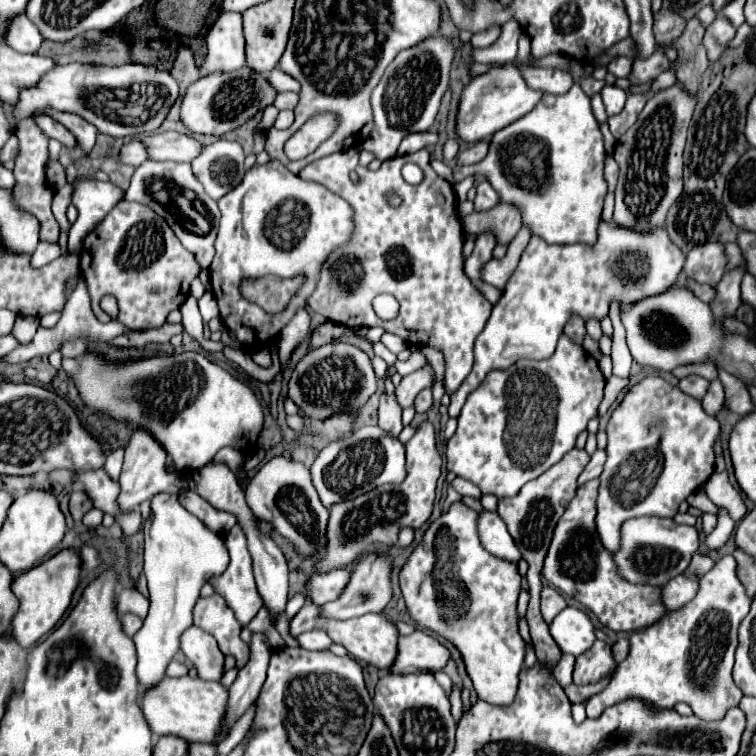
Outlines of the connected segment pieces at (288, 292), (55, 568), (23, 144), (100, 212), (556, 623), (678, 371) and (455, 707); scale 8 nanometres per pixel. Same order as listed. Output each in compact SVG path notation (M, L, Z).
M262 276L262 278L244 278L240 282L240 294L248 300L264 308L266 312L280 312L292 298L292 294L302 284L302 276L292 280L284 280L278 276Z
M66 548L14 578L12 592L20 600L20 610L12 620L12 630L14 630L14 638L22 648L34 646L64 616L64 612L72 602L72 594L80 584L80 572L82 572L80 552L74 548Z
M26 118L26 120L18 122L14 134L18 136L18 142L20 142L20 150L18 150L16 166L14 166L14 178L16 178L16 184L14 184L14 188L12 188L14 204L16 204L20 210L32 214L32 216L40 222L40 240L44 240L44 242L58 242L60 228L58 228L56 218L54 218L52 212L50 212L50 202L52 202L54 190L50 188L50 184L48 184L48 180L46 180L48 138L40 132L40 128L36 126L36 122L34 122L32 118Z
M82 178L74 182L76 190L72 196L72 204L78 208L80 216L76 226L72 226L72 234L68 236L68 252L78 254L82 248L84 236L120 202L124 200L124 190L114 186L112 182L96 182L92 178Z
M564 608L550 624L550 634L562 652L580 656L594 642L594 626L578 608Z
M684 364L684 366L680 366L680 368L674 368L672 374L674 374L676 378L684 378L684 376L690 376L690 374L698 374L698 376L706 378L706 380L718 378L714 364Z
M454 685L451 696L449 698L451 703L451 712L454 716L454 719L458 722L462 716L462 698L461 698L461 690Z

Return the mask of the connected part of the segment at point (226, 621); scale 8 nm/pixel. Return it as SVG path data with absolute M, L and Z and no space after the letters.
M218 594L200 598L192 612L194 624L216 638L218 648L224 656L234 656L238 670L244 668L244 664L248 664L250 660L250 644L240 638L242 626L226 600Z

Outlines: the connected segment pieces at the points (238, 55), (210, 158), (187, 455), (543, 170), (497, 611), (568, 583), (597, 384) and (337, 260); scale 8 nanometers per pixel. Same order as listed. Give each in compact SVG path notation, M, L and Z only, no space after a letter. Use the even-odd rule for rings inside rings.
M222 12L206 34L206 56L198 68L200 76L212 72L234 72L244 66L242 14Z
M228 140L206 144L190 166L196 180L200 180L212 200L220 200L224 194L234 190L246 172L242 146Z
M182 352L176 356L156 356L150 360L138 360L128 364L112 364L94 354L84 354L80 358L62 358L62 368L74 378L84 404L96 408L110 418L124 420L132 428L142 426L154 434L154 438L164 446L176 470L194 470L208 464L214 454L224 446L234 446L250 454L256 448L258 436L262 432L264 414L256 394L236 380L222 366L210 362L198 352Z
M576 82L564 96L546 94L532 112L498 130L492 136L488 156L478 166L466 170L482 174L498 190L502 202L516 204L522 210L524 224L530 226L532 234L544 238L548 244L594 244L604 196L608 192L604 180L604 158L604 138L598 120L592 114L590 98Z
M454 502L446 514L432 522L422 542L412 552L400 572L400 588L410 616L420 626L434 630L458 648L478 698L488 704L508 706L516 696L518 674L526 654L516 616L520 574L518 564L496 558L482 548L476 520L478 514L474 510L462 502ZM460 580L464 582L470 602L456 600L456 586Z
M590 480L582 484L562 514L554 538L544 562L544 578L562 590L564 594L578 600L582 606L592 610L596 618L614 632L632 632L646 628L660 620L666 614L666 608L660 600L660 588L652 588L646 584L630 584L622 580L616 572L616 564L610 552L604 552L600 538L596 534L596 496L598 496L600 480Z
M564 334L550 358L518 360L508 370L490 372L458 416L458 430L446 448L448 470L480 486L484 494L516 496L526 482L574 448L578 434L598 416L604 386L598 362Z
M350 148L350 150L334 152L330 156L324 156L316 162L308 164L298 176L304 180L318 182L318 184L326 186L328 190L332 190L334 194L338 194L340 198L344 198L354 208L354 224L356 224L352 240L346 246L336 248L336 252L332 256L328 256L328 260L324 262L316 290L308 298L308 306L314 312L322 314L326 320L348 326L348 328L382 326L388 332L404 338L410 346L412 344L418 344L418 346L428 344L428 346L440 348L446 356L446 378L444 378L446 394L454 394L456 388L460 386L460 382L464 382L464 378L472 370L472 366L466 366L472 360L472 344L474 344L478 332L484 328L484 324L490 316L492 304L470 284L468 276L464 274L464 254L462 254L462 244L464 244L462 236L464 234L462 234L458 214L454 210L456 208L456 194L454 194L452 186L432 170L428 150L420 150L414 154L384 160L380 170L372 172L366 166L358 164L358 154L356 154L356 150ZM404 162L414 162L424 170L424 180L418 186L410 186L404 182L402 174L400 174ZM350 170L360 172L358 184L352 184L352 180L348 176ZM388 190L398 192L404 198L404 204L400 204L398 208L388 206L388 200L386 200ZM354 262L358 264L358 272L352 274L354 282L348 282L346 288L342 288L338 282L338 276L350 276L350 264L354 264ZM378 294L392 294L400 302L400 312L396 318L380 320L374 314L372 300Z

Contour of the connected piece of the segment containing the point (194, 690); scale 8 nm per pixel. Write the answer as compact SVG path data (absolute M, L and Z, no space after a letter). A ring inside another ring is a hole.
M162 678L154 688L142 694L142 714L156 736L174 734L188 742L208 742L220 732L222 718L228 706L228 690L218 682L204 682L200 678Z

